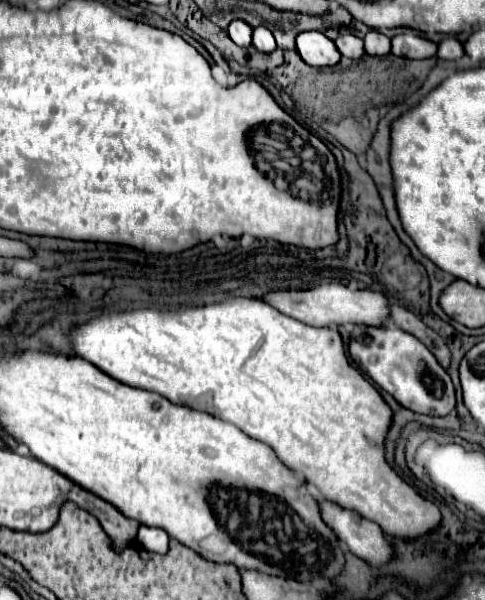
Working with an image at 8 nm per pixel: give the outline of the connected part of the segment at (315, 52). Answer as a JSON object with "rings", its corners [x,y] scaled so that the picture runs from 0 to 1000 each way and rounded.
{"rings":[[[652,50],[614,57],[610,80],[623,100],[639,110],[689,110],[705,97],[693,73],[680,63],[672,63],[664,53],[652,53]]]}

